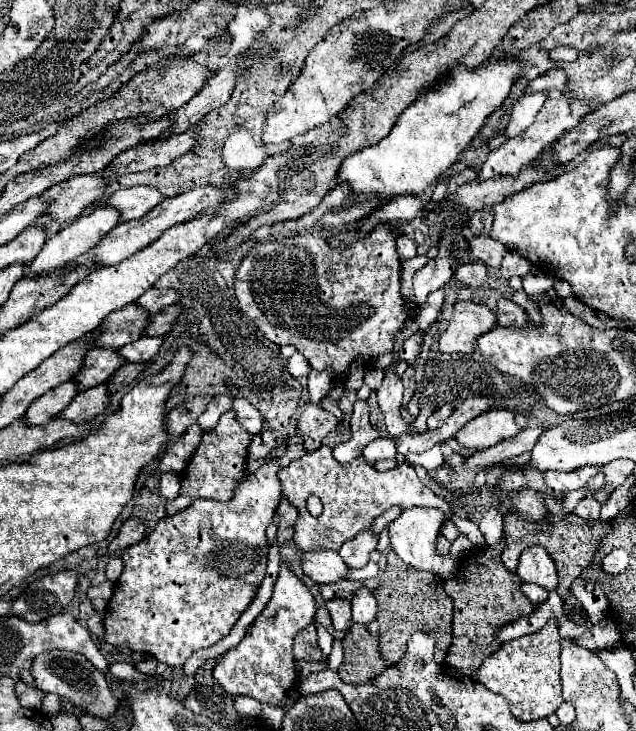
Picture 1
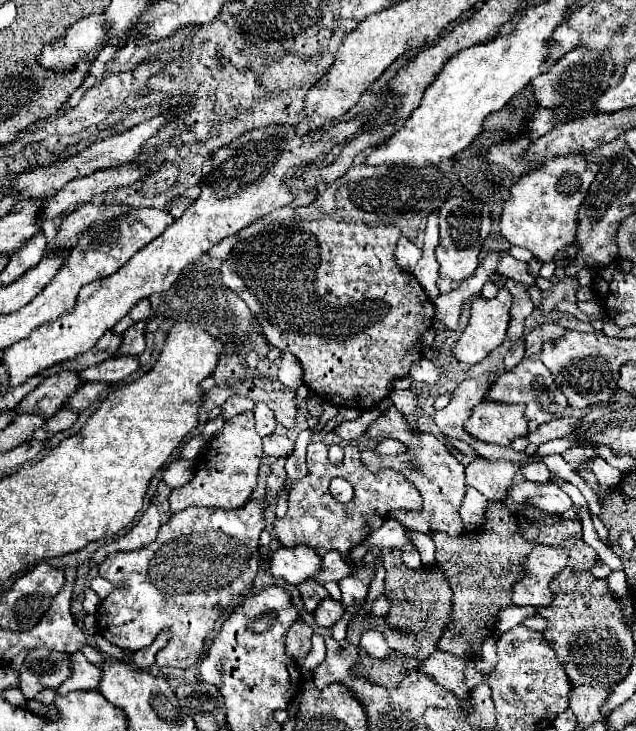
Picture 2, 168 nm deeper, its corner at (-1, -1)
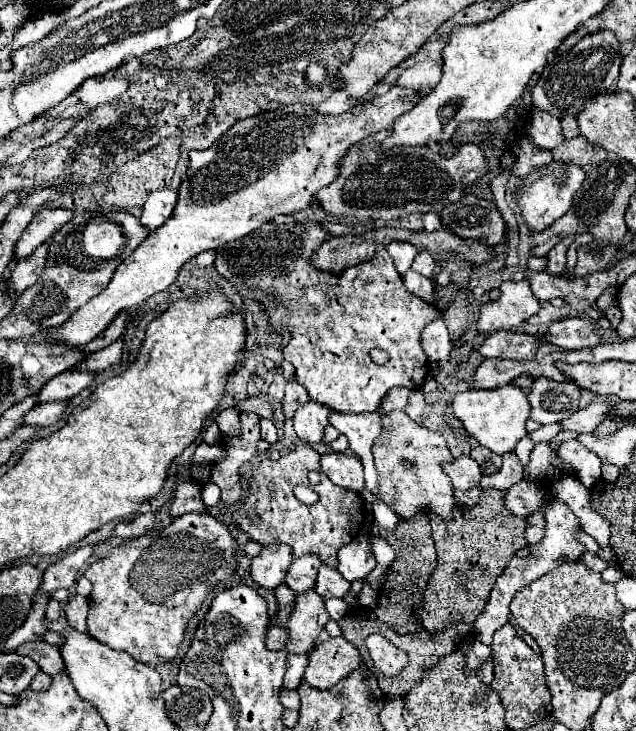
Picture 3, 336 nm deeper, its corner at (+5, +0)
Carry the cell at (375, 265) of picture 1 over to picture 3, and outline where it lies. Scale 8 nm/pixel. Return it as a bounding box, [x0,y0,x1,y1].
[214,221,438,413]

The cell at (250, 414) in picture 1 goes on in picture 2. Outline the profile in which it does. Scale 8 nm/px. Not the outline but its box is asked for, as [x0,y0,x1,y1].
[254,402,276,436]

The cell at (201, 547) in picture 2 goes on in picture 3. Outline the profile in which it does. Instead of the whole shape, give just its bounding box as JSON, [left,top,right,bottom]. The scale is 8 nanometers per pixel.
[86,513,238,665]

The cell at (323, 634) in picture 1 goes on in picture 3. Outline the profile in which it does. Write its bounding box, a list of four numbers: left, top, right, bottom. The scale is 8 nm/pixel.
[284,653,308,689]

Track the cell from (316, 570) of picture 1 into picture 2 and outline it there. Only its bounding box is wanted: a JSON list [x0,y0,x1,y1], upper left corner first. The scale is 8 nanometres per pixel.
[270,546,320,584]

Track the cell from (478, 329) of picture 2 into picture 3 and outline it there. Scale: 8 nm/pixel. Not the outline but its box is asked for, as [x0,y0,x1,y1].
[478,281,540,335]

